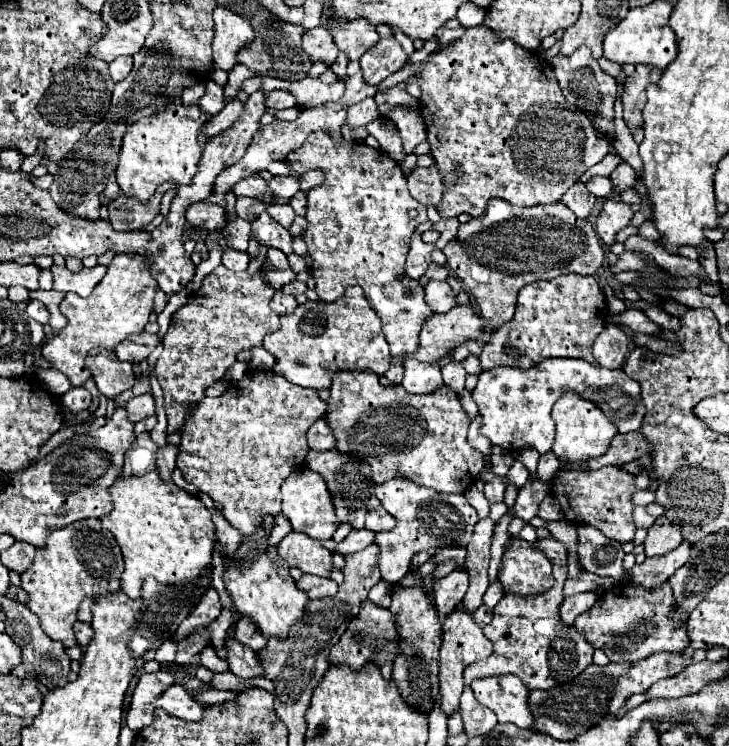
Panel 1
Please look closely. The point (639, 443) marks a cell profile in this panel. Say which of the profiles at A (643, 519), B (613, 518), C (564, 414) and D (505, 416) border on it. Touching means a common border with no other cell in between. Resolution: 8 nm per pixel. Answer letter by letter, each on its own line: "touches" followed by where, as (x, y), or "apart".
A: apart
B: touches (603, 466)
C: touches (605, 452)
D: touches (629, 431)

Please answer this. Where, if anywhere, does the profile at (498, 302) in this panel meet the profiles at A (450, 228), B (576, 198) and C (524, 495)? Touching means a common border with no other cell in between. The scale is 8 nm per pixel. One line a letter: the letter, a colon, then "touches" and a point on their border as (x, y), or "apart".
A: touches (452, 237)
B: touches (572, 211)
C: apart

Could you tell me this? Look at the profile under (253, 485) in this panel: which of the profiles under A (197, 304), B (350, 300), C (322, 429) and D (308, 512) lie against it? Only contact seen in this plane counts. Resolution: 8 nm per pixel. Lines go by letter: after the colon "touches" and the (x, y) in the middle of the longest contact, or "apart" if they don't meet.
A: touches (191, 412)
B: touches (294, 383)
C: touches (309, 428)
D: touches (283, 482)

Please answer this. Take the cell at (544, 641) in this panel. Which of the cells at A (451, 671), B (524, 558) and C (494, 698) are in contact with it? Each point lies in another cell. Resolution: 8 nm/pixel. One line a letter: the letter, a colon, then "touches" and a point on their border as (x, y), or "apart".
A: touches (480, 659)
B: touches (551, 573)
C: touches (505, 674)

